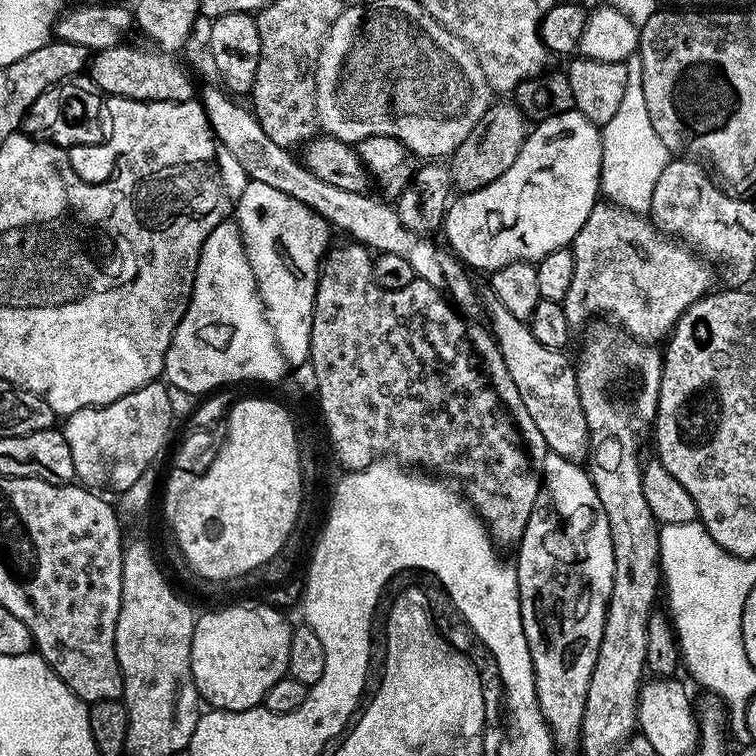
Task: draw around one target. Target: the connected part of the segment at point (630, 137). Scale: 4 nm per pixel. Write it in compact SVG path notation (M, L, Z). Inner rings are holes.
M639 54L627 60L626 94L614 118L603 125L602 170L600 171L600 191L609 204L617 204L631 212L647 213L652 207L654 186L666 170L670 153L668 147L654 131L650 122L650 110L646 110L646 94L642 94L642 58Z

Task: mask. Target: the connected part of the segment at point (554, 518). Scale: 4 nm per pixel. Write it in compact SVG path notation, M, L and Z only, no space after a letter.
M549 452L530 522L526 522L526 530L514 552L522 630L526 634L534 666L538 706L552 732L552 740L561 753L575 753L580 747L586 690L590 674L594 674L594 662L598 660L602 626L606 622L610 590L614 586L614 546L610 538L610 522L606 510L602 510L602 498L598 498L598 490L594 490L589 469L580 467L584 466L577 461L567 460L557 452Z

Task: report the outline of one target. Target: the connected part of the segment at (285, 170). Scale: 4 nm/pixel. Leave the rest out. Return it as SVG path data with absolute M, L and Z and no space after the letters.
M215 87L204 92L202 112L206 117L207 127L223 142L226 150L230 150L234 158L238 158L238 166L242 166L249 180L266 182L266 186L274 186L274 190L282 190L284 194L298 198L328 221L333 229L341 228L348 235L345 237L364 245L373 253L402 254L402 258L406 258L406 262L414 266L419 279L426 281L431 288L447 293L453 305L463 313L468 314L468 311L475 308L478 296L468 276L469 271L449 249L442 246L440 248L435 244L435 239L406 230L406 226L402 226L402 218L398 218L391 203L375 195L372 197L372 194L341 190L338 186L330 186L330 182L322 182L322 178L318 178L310 169L304 167L297 157L295 160L292 157L295 155L289 149L278 146L278 142L270 139L266 130L262 130L256 117L245 105L243 108L242 105L235 104L231 100L233 97L223 87Z

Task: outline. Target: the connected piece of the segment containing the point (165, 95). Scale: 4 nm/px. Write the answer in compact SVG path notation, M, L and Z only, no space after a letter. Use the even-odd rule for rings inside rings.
M132 42L99 49L91 57L91 72L91 83L108 98L121 96L127 100L174 102L184 106L192 96L192 80L187 70L170 53L159 52L156 48L135 48Z

